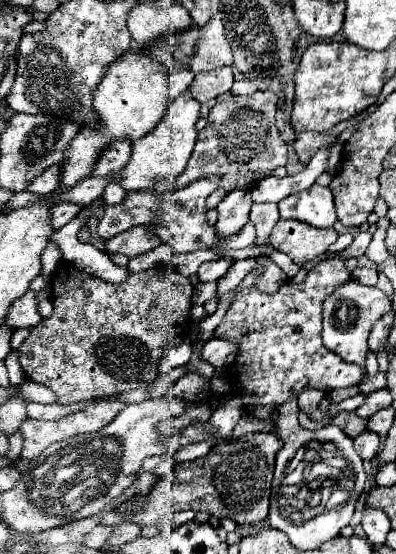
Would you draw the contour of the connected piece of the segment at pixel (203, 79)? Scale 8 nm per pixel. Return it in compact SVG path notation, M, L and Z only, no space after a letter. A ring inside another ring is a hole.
M221 67L209 73L197 73L189 91L191 97L197 99L199 103L207 103L209 99L219 97L221 93L227 93L233 85L233 71L231 67Z

